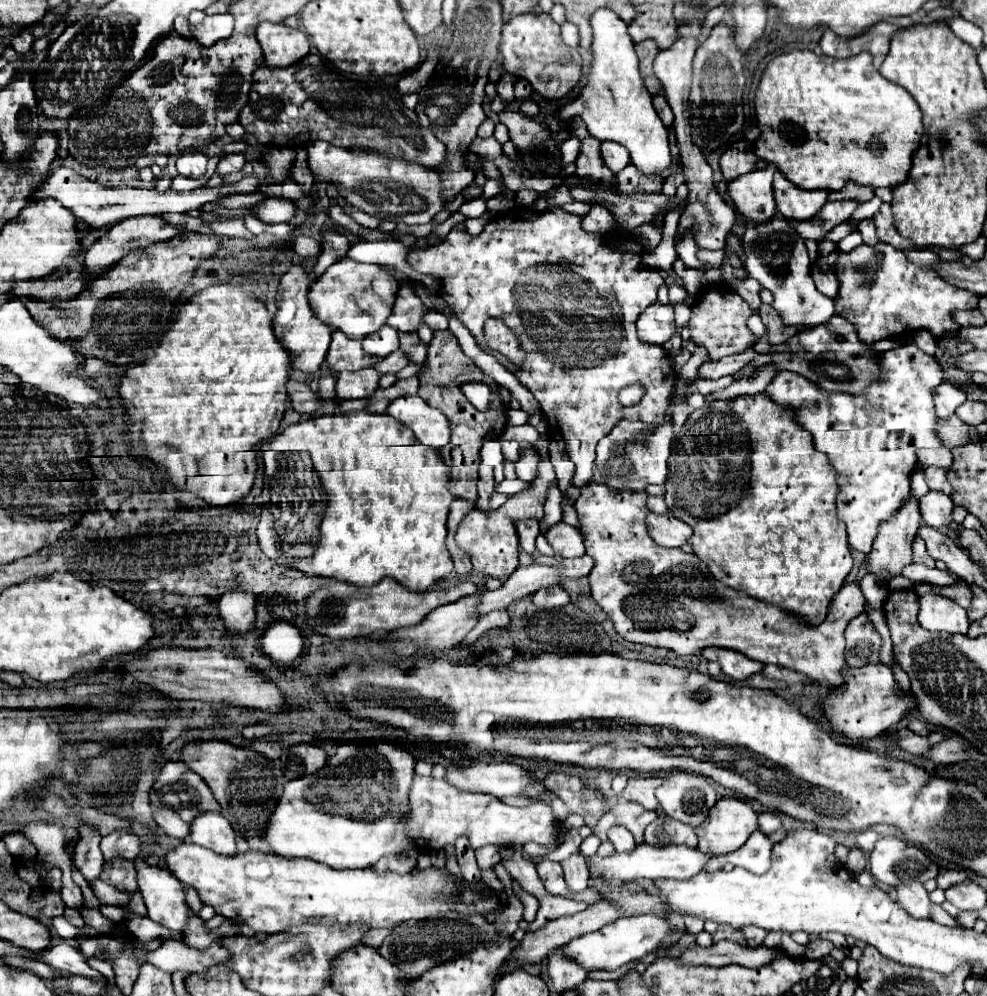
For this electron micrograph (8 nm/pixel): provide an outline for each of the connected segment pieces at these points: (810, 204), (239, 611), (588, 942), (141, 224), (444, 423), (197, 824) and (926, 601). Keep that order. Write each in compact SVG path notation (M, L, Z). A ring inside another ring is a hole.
M779 170L775 172L775 202L783 218L789 220L809 220L827 202L827 190L803 190L787 182Z
M243 590L225 592L217 606L227 634L245 634L255 630L255 596Z
M653 914L647 916L631 916L631 918L617 918L615 922L591 932L591 934L583 934L559 948L555 948L557 952L561 952L565 958L575 960L579 966L583 966L585 970L617 970L623 964L631 962L631 960L639 960L645 954L653 952L661 940L669 934L669 924L665 918L657 918Z
M137 216L137 218L125 218L117 222L105 236L101 236L97 242L93 242L85 252L85 266L89 270L103 270L105 266L111 266L119 262L123 256L127 256L131 250L147 248L153 242L165 242L173 236L181 234L181 224L169 224L161 216Z
M395 398L391 406L387 406L387 414L403 422L411 428L417 440L429 448L443 448L449 442L451 428L449 420L437 408L431 408L423 398Z
M197 814L191 822L191 842L217 854L233 856L237 852L235 832L221 814Z
M925 594L919 598L919 624L931 632L949 632L949 634L967 634L969 618L967 610L945 596Z

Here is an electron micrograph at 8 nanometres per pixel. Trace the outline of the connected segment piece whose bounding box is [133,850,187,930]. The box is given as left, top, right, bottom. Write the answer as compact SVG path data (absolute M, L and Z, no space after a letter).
M141 850L133 860L147 916L167 928L183 930L187 924L187 904L181 882L167 868L147 864L149 856L151 852Z

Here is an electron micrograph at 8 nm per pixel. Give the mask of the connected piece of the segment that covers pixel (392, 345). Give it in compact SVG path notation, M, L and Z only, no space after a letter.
M383 326L383 330L377 330L375 334L369 334L363 338L363 350L367 350L367 354L385 358L397 348L399 348L399 338L397 338L397 332L391 330L391 326Z

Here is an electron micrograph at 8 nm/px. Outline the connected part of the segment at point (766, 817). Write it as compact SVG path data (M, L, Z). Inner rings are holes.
M761 812L759 814L759 826L765 830L765 832L775 832L781 828L781 820L777 814L773 812Z

